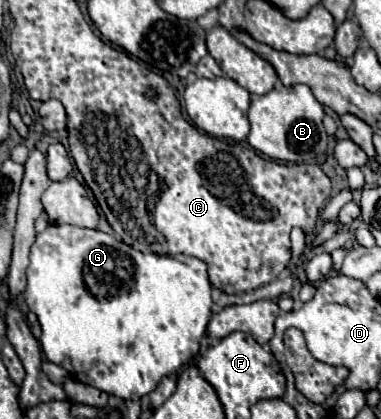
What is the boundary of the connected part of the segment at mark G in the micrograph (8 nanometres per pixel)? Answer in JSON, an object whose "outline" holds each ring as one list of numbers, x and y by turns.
{"outline":[[49,225,45,231,37,233,37,239,31,247,29,255,31,263,27,267,27,289,25,289,25,301,29,309,37,315,41,325,41,337,39,343,43,347,45,357,51,363,57,363,63,367,71,377,75,377,81,383,87,383,91,387,97,387,109,395,121,397,121,399,141,399,143,395,151,393,161,377,175,373,181,365,185,365,191,357,199,351,199,339,207,329,209,317,211,317,211,281,207,277,207,265,197,257,169,257,169,255,157,255,157,253,141,253,129,245,125,245,121,239,103,233,99,229,85,229,85,227,73,227,73,225]]}

